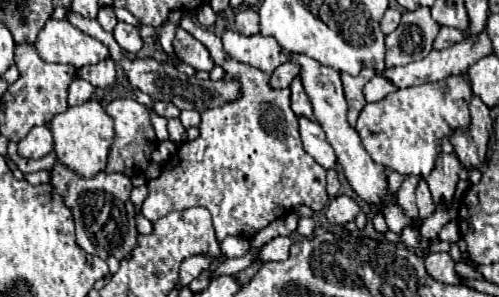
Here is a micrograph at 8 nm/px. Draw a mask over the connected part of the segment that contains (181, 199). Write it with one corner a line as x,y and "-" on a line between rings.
184,16
180,26
190,32
194,38
198,38
212,54
214,62
224,68
228,78
238,78
242,82
240,98
234,102
228,102
214,110
202,112
202,124
200,124
200,136
192,142
184,142
176,156
170,158
170,162
164,164
160,176
156,180
148,180
148,196
142,202
140,214
146,216
150,222
166,216
168,212
180,212
190,206
204,206
212,214
212,224
216,230
218,242
222,242
226,236
242,236
252,238
256,232
266,228
272,220
288,214
298,204
308,204
314,212
322,210
328,204
326,194
326,170
304,152
300,132
298,132
298,118
294,116
290,108
290,90
274,90
268,86
270,74
250,68
248,64
230,60
226,56
226,50
222,48
222,40
208,32
206,28
200,28
192,22
190,16

